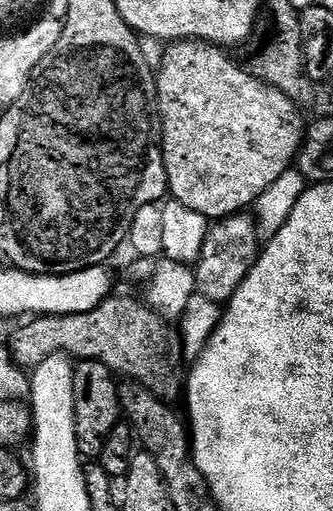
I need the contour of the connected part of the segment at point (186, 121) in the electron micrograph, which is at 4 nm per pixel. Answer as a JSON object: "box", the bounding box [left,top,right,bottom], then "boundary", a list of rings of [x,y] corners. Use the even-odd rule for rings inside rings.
{"box":[157,41,307,219],"boundary":[[[175,41],[166,48],[157,78],[161,106],[161,150],[172,200],[210,219],[224,219],[253,207],[275,179],[294,168],[307,121],[283,91],[255,79],[228,57],[224,48],[208,41]]]}

